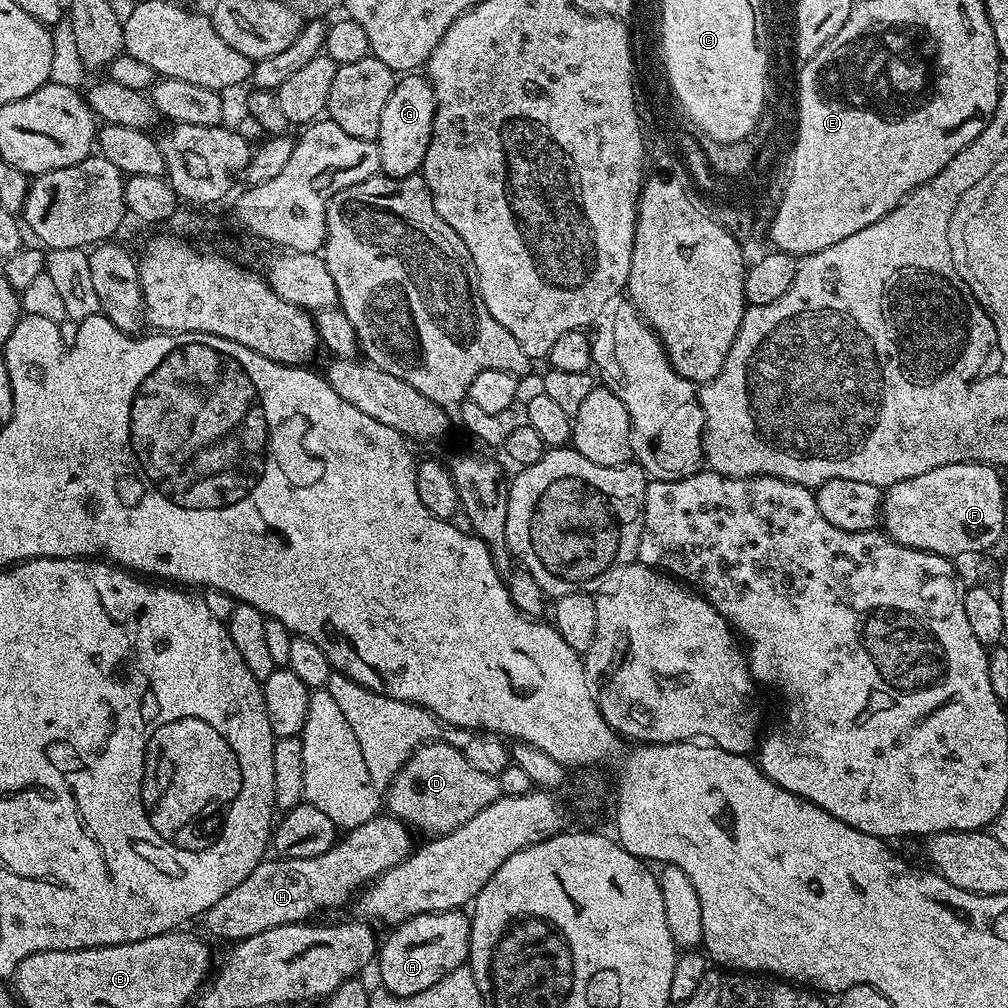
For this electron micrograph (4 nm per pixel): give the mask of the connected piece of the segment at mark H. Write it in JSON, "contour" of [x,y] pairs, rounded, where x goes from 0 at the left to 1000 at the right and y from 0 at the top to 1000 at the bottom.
{"contour":[[[374,808],[367,815],[344,822],[329,841],[323,843],[323,847],[315,847],[315,851],[263,851],[224,891],[216,891],[216,895],[202,905],[202,921],[214,933],[233,935],[260,927],[260,923],[272,919],[309,914],[313,905],[321,905],[324,901],[337,901],[366,875],[409,848],[408,828],[405,818],[392,810]]]}

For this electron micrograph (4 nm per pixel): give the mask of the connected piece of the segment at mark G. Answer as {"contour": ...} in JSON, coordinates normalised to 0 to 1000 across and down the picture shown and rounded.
{"contour":[[[401,73],[394,78],[387,98],[379,109],[373,144],[377,150],[377,171],[387,177],[412,175],[420,168],[423,149],[429,140],[433,98],[429,82],[421,73]]]}

